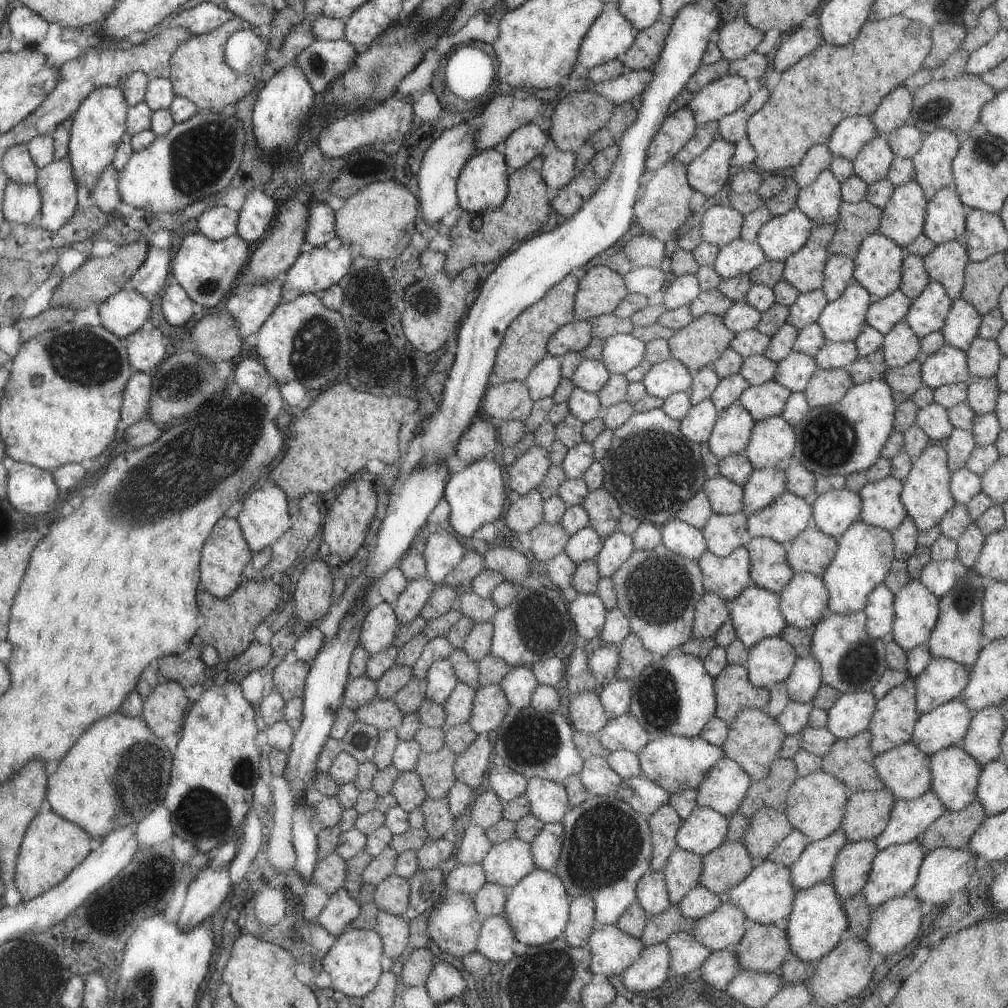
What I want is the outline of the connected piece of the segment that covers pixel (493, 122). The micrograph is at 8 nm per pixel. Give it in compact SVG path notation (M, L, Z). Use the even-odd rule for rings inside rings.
M520 94L511 96L495 96L483 112L471 120L460 123L445 130L423 154L416 173L416 199L418 200L418 215L424 224L437 225L445 214L458 206L456 200L456 179L465 162L475 152L494 148L504 142L511 132L528 124L545 105L534 96Z

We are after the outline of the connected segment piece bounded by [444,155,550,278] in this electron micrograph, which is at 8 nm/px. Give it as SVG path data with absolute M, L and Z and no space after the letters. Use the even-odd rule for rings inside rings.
M542 155L537 156L522 168L509 172L507 197L503 203L491 211L473 213L463 211L450 229L450 246L444 253L444 274L454 278L470 265L483 266L513 250L515 242L525 241L537 228L541 229L548 221L550 202L546 198L546 187L540 174Z

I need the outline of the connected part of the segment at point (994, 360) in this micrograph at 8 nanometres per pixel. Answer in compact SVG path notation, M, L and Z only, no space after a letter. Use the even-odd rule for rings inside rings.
M975 336L968 345L966 355L966 372L969 379L994 377L1002 355L994 340Z

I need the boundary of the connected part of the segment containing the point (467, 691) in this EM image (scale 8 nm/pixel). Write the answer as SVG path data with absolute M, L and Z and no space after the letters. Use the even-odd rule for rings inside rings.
M458 682L451 690L449 696L444 701L442 708L444 709L445 721L442 730L468 720L472 703L474 700L476 689L467 684Z

